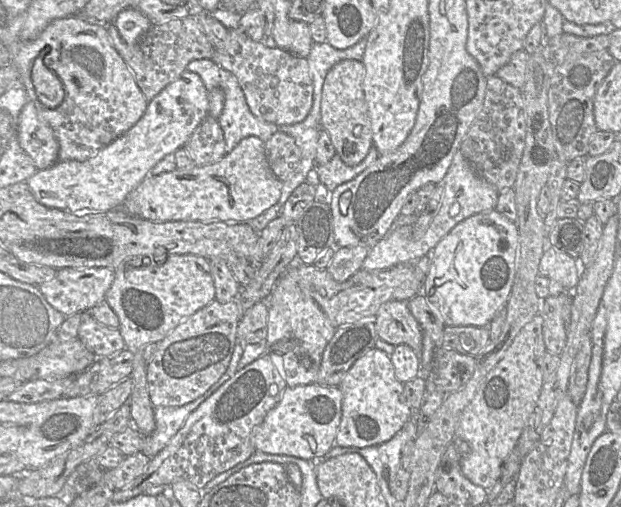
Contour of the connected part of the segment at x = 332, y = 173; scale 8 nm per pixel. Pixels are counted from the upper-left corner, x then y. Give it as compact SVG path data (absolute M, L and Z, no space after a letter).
M372 147L367 156L356 166L347 166L338 155L335 155L324 165L315 164L314 170L319 182L332 191L338 185L354 179L379 157L378 151Z

